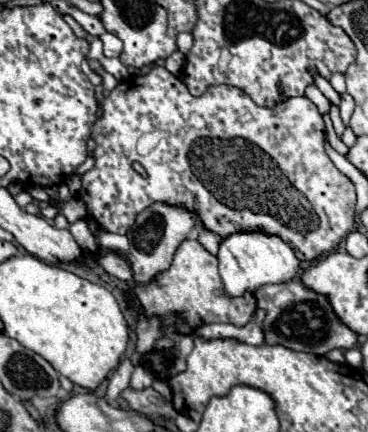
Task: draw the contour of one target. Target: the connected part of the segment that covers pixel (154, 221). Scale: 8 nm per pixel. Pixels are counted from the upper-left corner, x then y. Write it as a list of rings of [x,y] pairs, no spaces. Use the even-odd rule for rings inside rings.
[[[158,201],[158,203],[152,203],[148,209],[144,209],[136,217],[132,229],[128,229],[126,233],[130,239],[130,249],[126,253],[126,259],[132,265],[134,279],[138,283],[148,283],[154,279],[156,273],[168,269],[178,245],[190,235],[196,221],[198,221],[196,213],[184,209],[184,205],[164,205]]]

